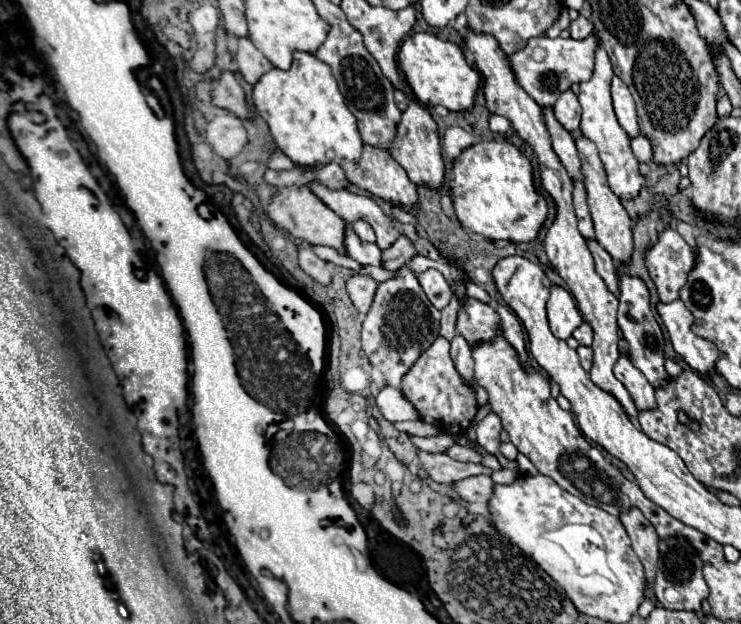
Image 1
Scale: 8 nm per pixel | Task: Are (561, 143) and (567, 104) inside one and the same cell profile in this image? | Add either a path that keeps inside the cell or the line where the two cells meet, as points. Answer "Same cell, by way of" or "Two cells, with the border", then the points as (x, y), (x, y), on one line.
Two cells, with the border (551, 106), (553, 107), (555, 118), (559, 120), (559, 122), (569, 132), (575, 134)

